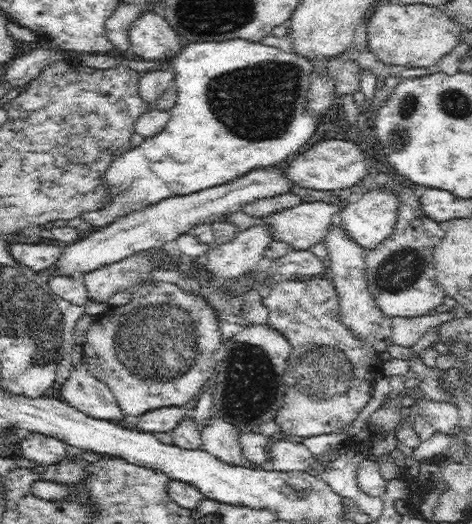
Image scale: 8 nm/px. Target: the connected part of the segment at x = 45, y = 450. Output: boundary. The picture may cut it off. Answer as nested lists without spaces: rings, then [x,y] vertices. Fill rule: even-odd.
[[[31,433],[17,444],[25,459],[41,466],[57,465],[68,454],[67,445],[62,440],[41,433]]]

